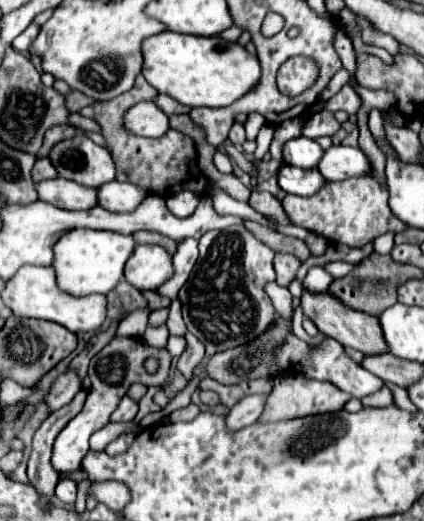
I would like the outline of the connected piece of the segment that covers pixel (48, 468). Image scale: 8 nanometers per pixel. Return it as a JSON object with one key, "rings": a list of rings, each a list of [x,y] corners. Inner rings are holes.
{"rings":[[[81,390],[67,406],[55,410],[35,432],[33,438],[33,452],[27,462],[27,476],[29,482],[37,488],[37,492],[43,496],[43,504],[51,504],[55,486],[59,480],[57,470],[51,466],[51,448],[57,438],[57,434],[67,426],[67,422],[83,408],[85,402],[85,390]]]}

